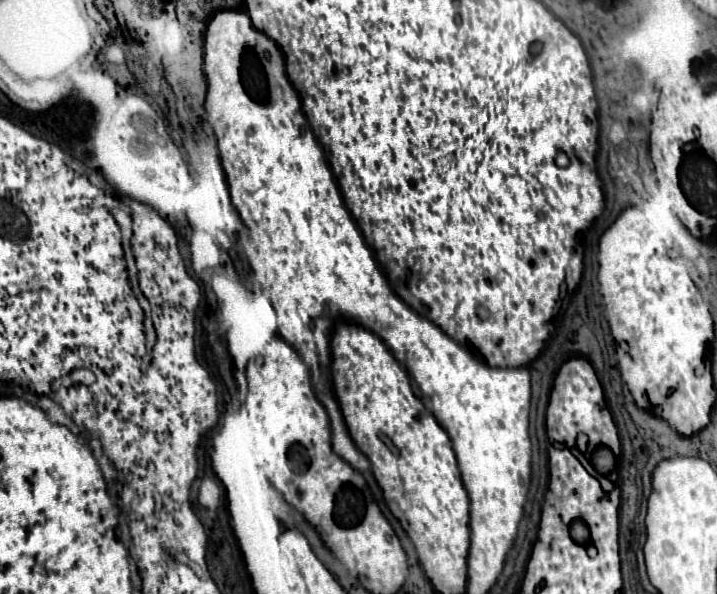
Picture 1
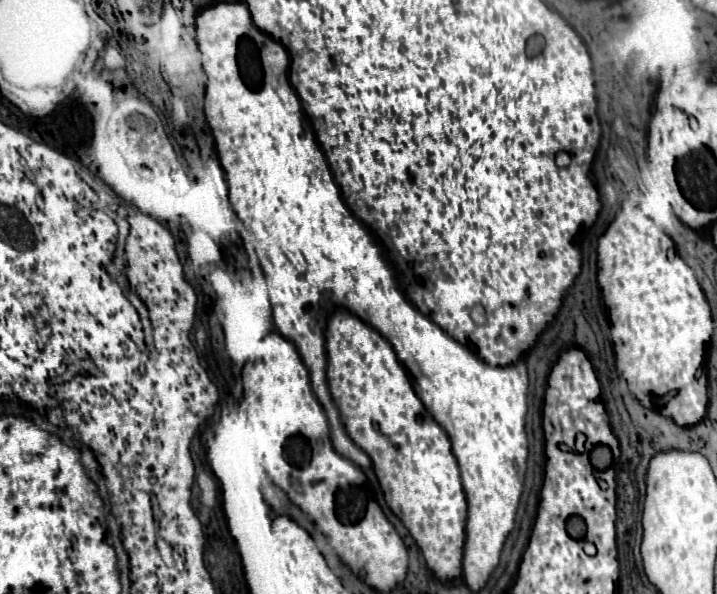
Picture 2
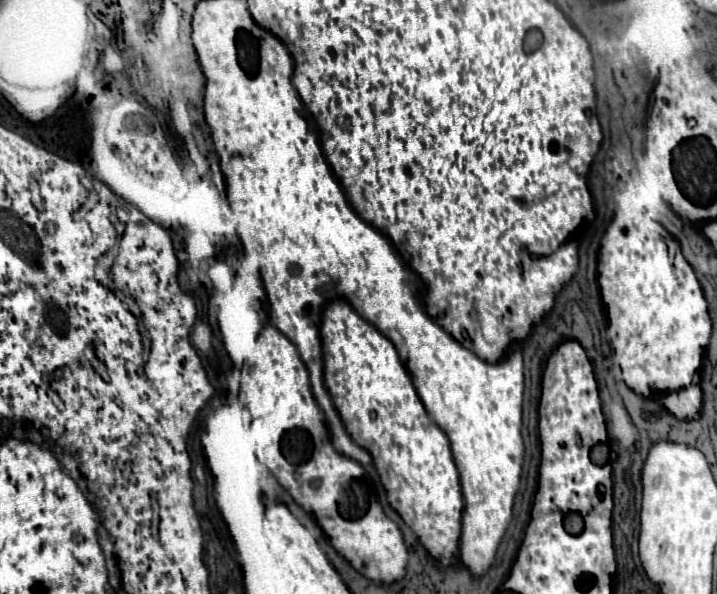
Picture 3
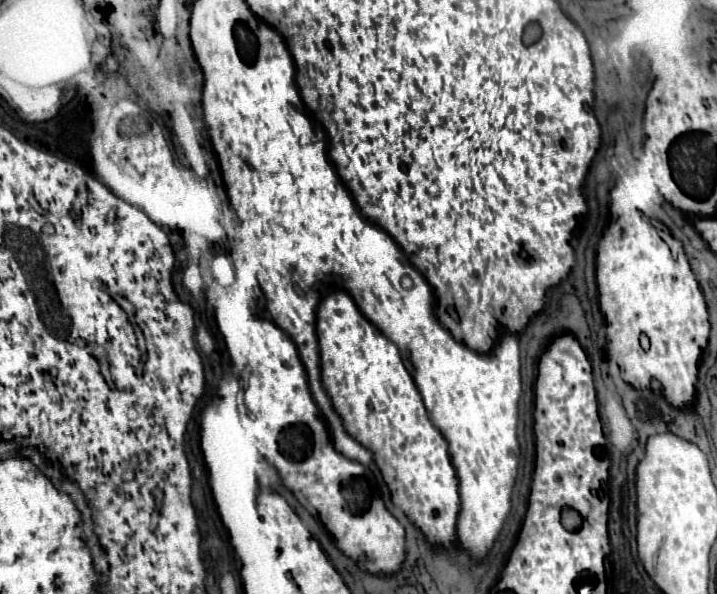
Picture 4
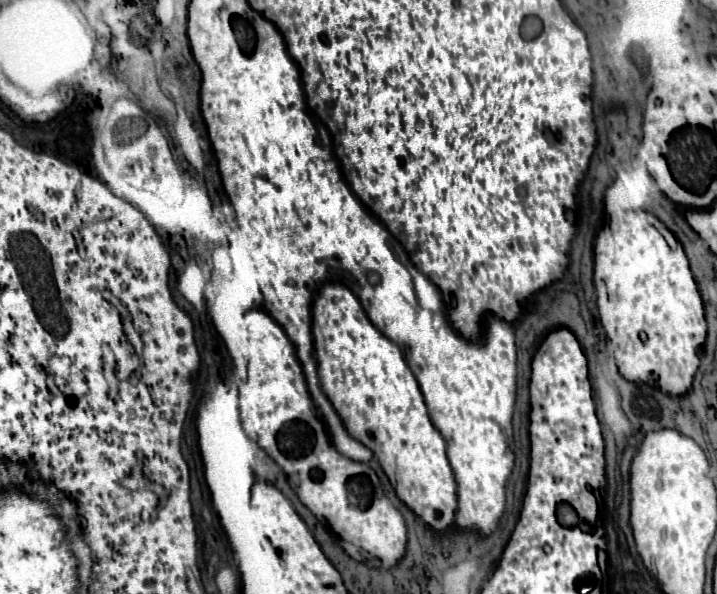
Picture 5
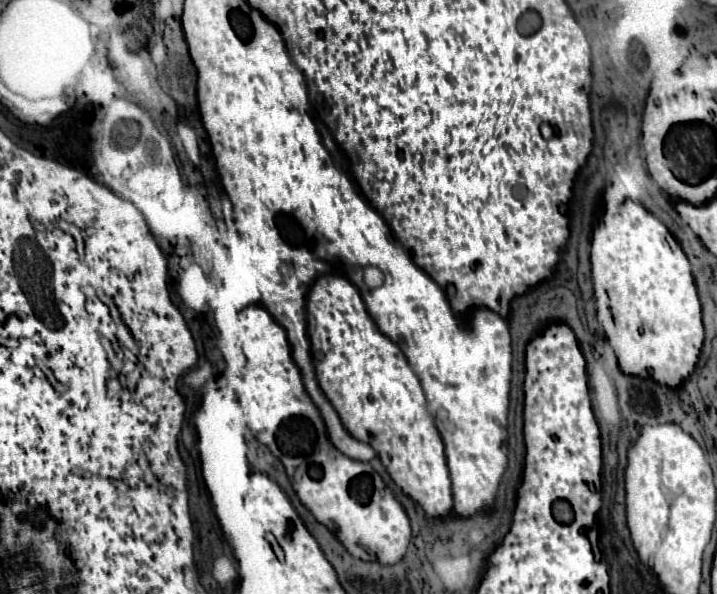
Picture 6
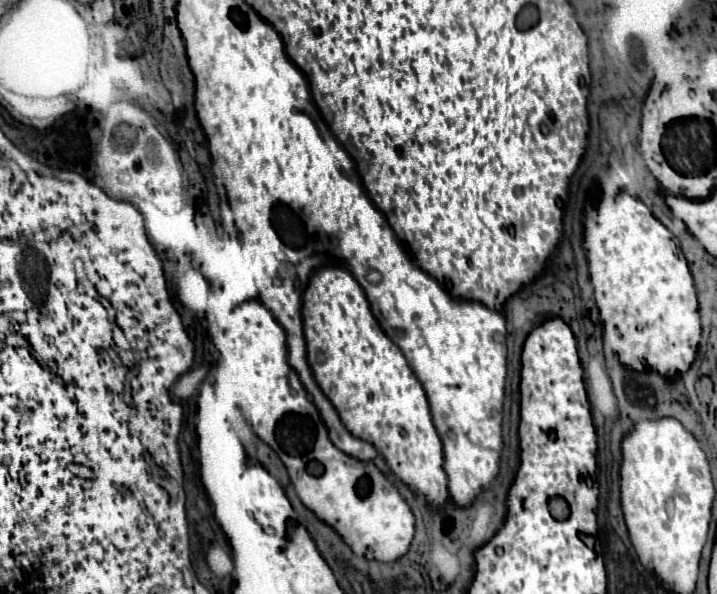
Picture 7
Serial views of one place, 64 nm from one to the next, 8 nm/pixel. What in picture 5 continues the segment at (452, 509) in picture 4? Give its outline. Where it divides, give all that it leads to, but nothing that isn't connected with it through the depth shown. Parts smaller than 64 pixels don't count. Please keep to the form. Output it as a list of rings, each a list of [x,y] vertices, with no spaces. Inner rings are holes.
[[[324,284],[318,290],[312,302],[312,336],[320,386],[342,418],[346,430],[378,456],[380,466],[390,478],[390,484],[396,488],[398,498],[410,510],[414,510],[414,514],[418,514],[428,526],[436,530],[448,528],[454,522],[458,502],[454,474],[446,458],[446,442],[430,422],[422,390],[400,348],[378,328],[374,328],[354,292],[342,284]]]

